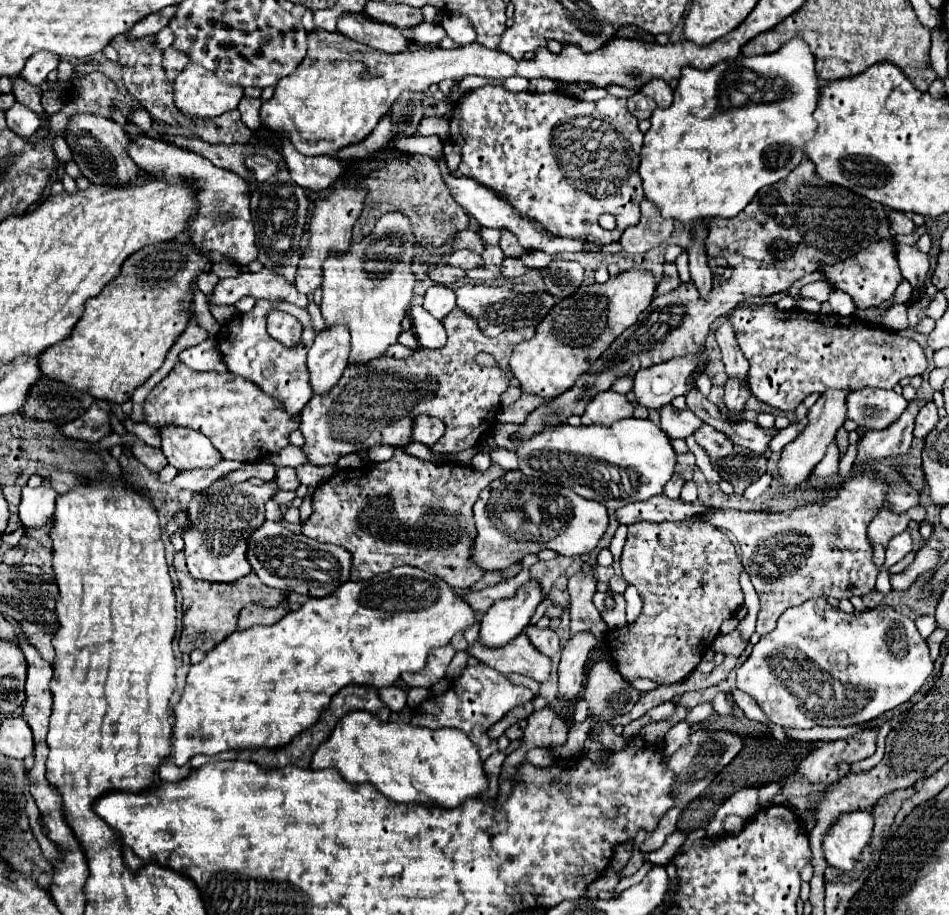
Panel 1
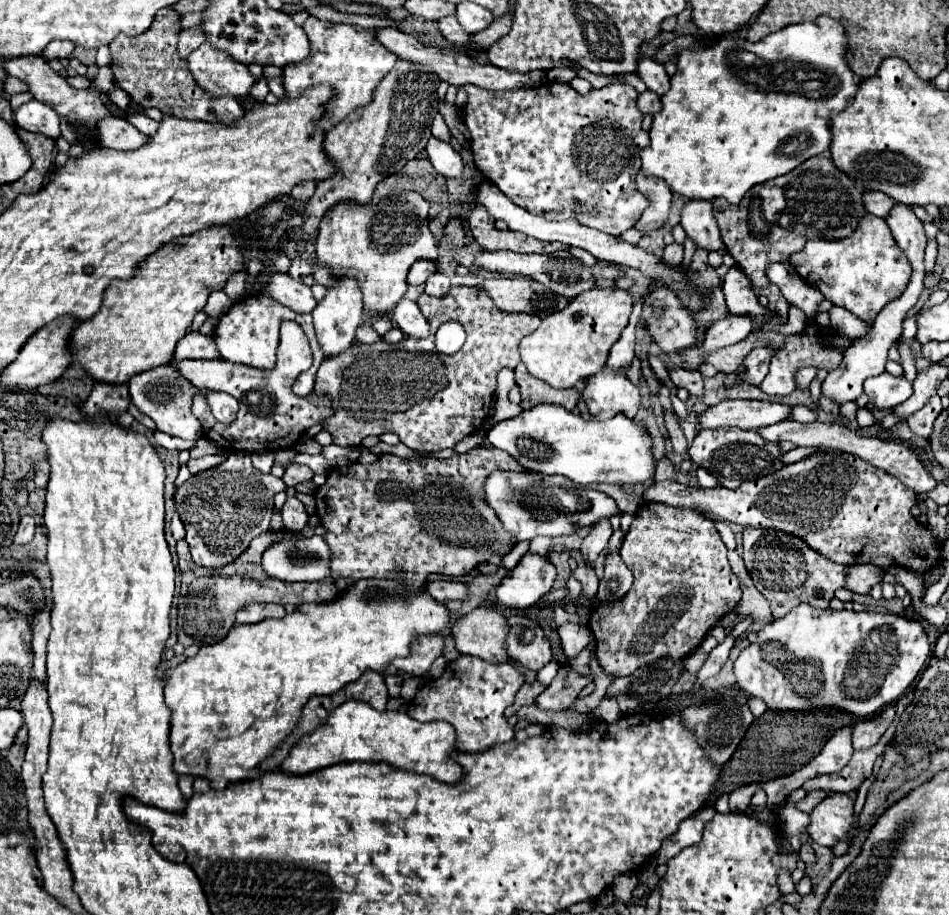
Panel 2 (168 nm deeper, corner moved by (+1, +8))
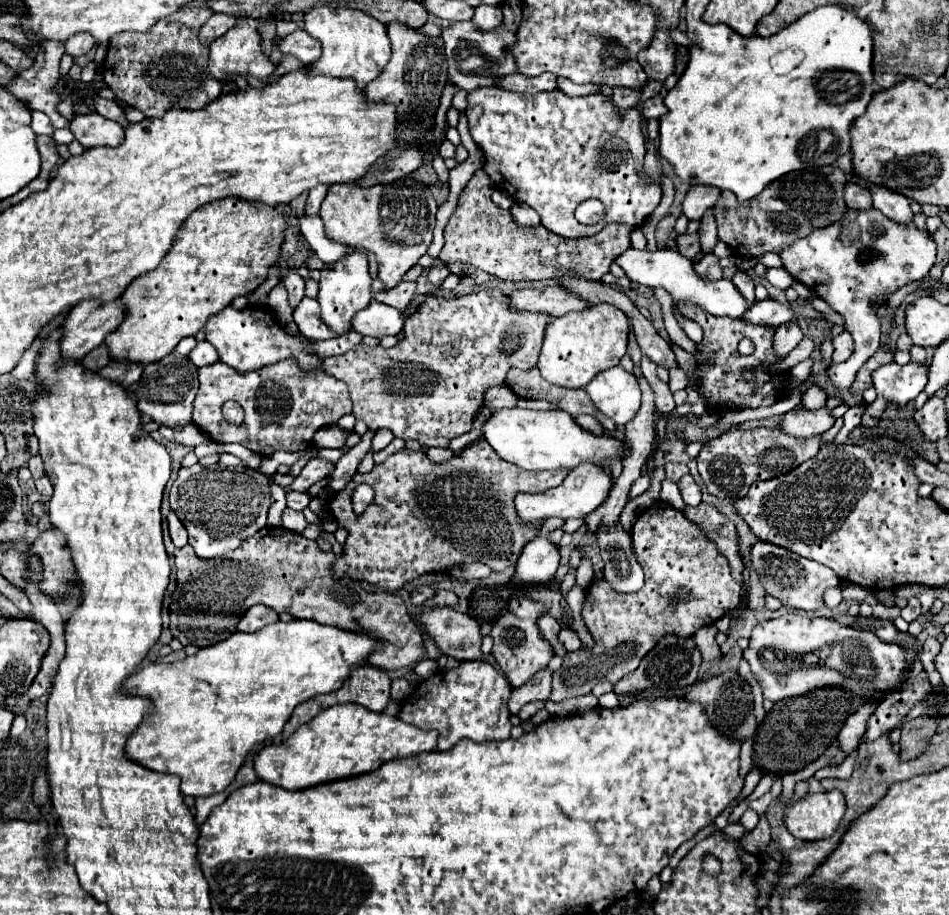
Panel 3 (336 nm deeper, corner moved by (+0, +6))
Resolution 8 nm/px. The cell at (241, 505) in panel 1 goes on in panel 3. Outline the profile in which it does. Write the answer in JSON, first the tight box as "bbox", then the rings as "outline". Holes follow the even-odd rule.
{"bbox":[169,464,271,560],"outline":[[[199,464],[191,468],[181,468],[177,480],[171,486],[169,500],[173,512],[179,516],[183,526],[189,532],[189,544],[195,554],[203,560],[225,556],[239,548],[247,536],[259,532],[265,526],[267,510],[271,506],[271,480],[255,470],[245,466],[225,468],[213,464],[203,468]]]}

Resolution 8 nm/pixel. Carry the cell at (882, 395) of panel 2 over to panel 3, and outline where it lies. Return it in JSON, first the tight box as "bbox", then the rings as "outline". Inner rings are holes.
{"bbox":[873,362,927,406],"outline":[[[891,362],[873,372],[873,386],[877,394],[899,406],[907,406],[909,402],[913,402],[919,396],[919,392],[923,392],[925,384],[927,384],[925,364],[909,362],[905,366],[899,366]]]}

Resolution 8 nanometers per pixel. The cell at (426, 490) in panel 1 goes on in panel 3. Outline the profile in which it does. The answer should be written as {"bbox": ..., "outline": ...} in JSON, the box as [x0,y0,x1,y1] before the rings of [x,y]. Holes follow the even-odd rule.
{"bbox":[329,440,569,592],"outline":[[[477,440],[451,460],[435,464],[427,458],[425,452],[399,450],[391,454],[383,464],[375,466],[367,474],[355,474],[351,482],[341,492],[333,492],[329,498],[329,510],[337,522],[337,526],[349,532],[343,554],[339,554],[331,566],[333,576],[351,576],[355,580],[367,580],[373,586],[385,588],[389,592],[401,590],[407,582],[429,574],[429,572],[451,572],[457,566],[483,562],[491,566],[495,572],[505,570],[507,566],[515,566],[523,546],[533,540],[539,532],[541,522],[527,524],[515,514],[513,496],[517,492],[545,492],[553,486],[559,486],[569,472],[531,472],[519,466],[513,466],[499,458],[499,454],[487,444],[487,440]],[[357,484],[369,484],[377,492],[375,500],[367,506],[367,510],[357,516],[351,506],[351,492]]]}

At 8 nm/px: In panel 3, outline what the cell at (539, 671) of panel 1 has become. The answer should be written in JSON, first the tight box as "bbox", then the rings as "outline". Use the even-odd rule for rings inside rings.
{"bbox":[419,608,483,660],"outline":[[[431,608],[431,610],[425,610],[419,616],[419,622],[427,628],[429,636],[437,642],[437,648],[443,654],[453,656],[457,660],[481,660],[483,658],[483,652],[481,652],[481,642],[483,642],[481,626],[469,614],[457,612],[455,608]]]}

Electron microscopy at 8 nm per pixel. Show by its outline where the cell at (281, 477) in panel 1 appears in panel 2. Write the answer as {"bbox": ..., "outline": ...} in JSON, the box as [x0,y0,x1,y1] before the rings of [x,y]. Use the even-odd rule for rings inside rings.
{"bbox":[282,464,312,486],"outline":[[[290,464],[282,476],[284,484],[286,486],[296,486],[300,482],[306,482],[306,480],[312,480],[312,470],[308,466],[302,466],[302,464]]]}

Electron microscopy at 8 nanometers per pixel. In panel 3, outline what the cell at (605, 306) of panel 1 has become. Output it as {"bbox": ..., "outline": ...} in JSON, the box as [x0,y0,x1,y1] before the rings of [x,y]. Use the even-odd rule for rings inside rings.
{"bbox":[537,304,629,388],"outline":[[[593,304],[581,312],[551,318],[545,328],[543,348],[537,368],[541,376],[563,388],[583,388],[599,372],[613,368],[625,354],[629,334],[629,318],[613,304]]]}

